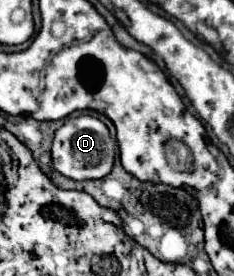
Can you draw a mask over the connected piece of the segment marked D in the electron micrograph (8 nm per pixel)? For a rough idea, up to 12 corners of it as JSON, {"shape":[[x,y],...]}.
{"shape":[[101,119],[55,131],[53,169],[75,181],[113,169],[115,141]]}

